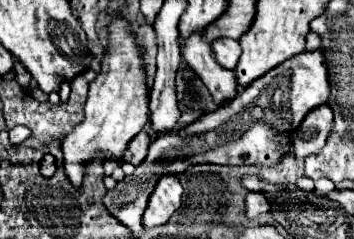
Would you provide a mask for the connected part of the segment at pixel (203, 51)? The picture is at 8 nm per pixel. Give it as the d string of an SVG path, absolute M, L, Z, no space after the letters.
M195 32L187 38L179 36L177 40L181 46L183 58L197 72L197 76L203 80L203 84L209 88L215 102L221 104L225 100L233 100L237 94L235 74L233 74L233 70L227 70L217 64L217 60L213 58L211 46L203 40L203 36L199 32Z

